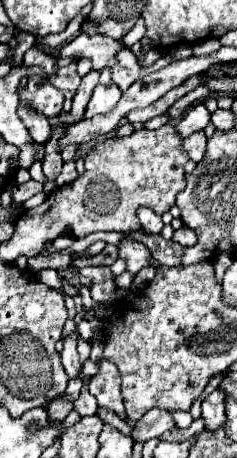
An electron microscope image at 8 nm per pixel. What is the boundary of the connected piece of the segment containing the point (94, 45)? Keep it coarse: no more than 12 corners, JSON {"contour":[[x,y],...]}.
{"contour":[[76,36],[60,56],[90,58],[94,70],[116,64],[122,42]]}

